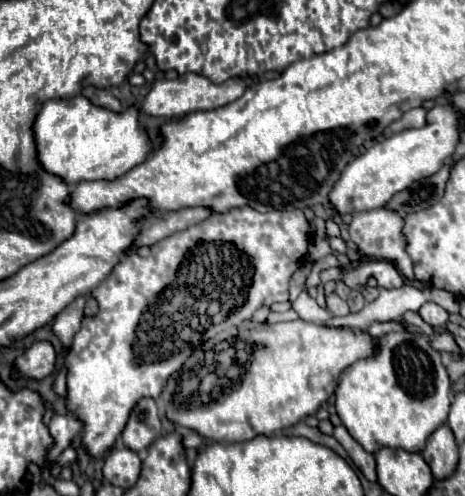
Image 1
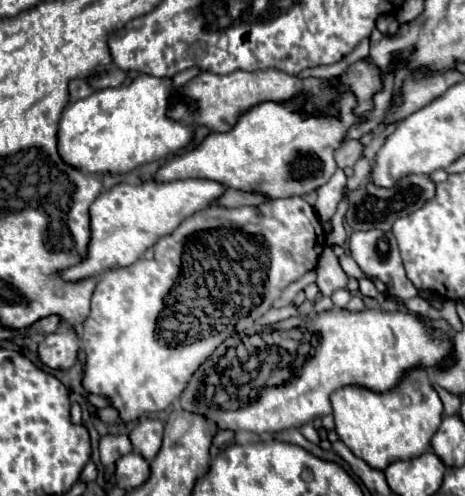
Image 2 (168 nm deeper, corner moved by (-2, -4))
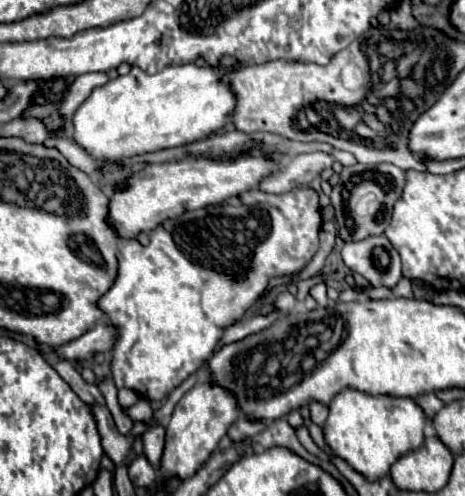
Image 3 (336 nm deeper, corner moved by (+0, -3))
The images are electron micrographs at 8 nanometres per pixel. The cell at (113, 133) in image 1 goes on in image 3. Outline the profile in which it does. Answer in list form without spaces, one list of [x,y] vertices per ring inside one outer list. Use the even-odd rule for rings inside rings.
[[[222,56],[218,66],[196,66],[194,62],[182,66],[166,66],[158,74],[146,74],[138,66],[134,66],[126,76],[118,76],[108,80],[104,86],[98,86],[84,104],[76,110],[74,124],[74,140],[86,148],[98,160],[122,160],[136,154],[146,154],[162,148],[184,146],[202,138],[208,138],[216,130],[220,130],[234,114],[236,98],[230,90],[230,84],[224,82],[224,74],[238,70],[238,60],[230,56]]]

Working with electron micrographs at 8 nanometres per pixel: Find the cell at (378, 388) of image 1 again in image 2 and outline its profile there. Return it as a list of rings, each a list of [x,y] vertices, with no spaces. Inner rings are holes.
[[[422,365],[402,375],[386,393],[376,393],[360,385],[340,387],[332,393],[332,407],[338,437],[356,457],[364,459],[374,469],[386,469],[388,463],[396,459],[412,459],[426,453],[444,413],[444,405]]]

